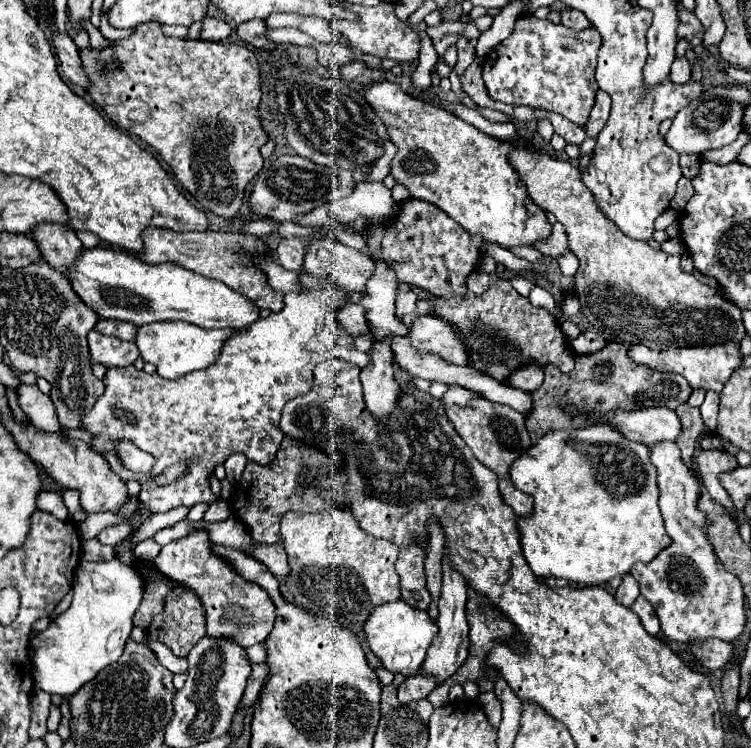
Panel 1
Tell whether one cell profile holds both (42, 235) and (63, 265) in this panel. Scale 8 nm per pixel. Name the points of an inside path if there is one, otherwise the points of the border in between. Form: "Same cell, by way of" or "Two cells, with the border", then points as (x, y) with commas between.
Same cell, by way of (54, 259)

